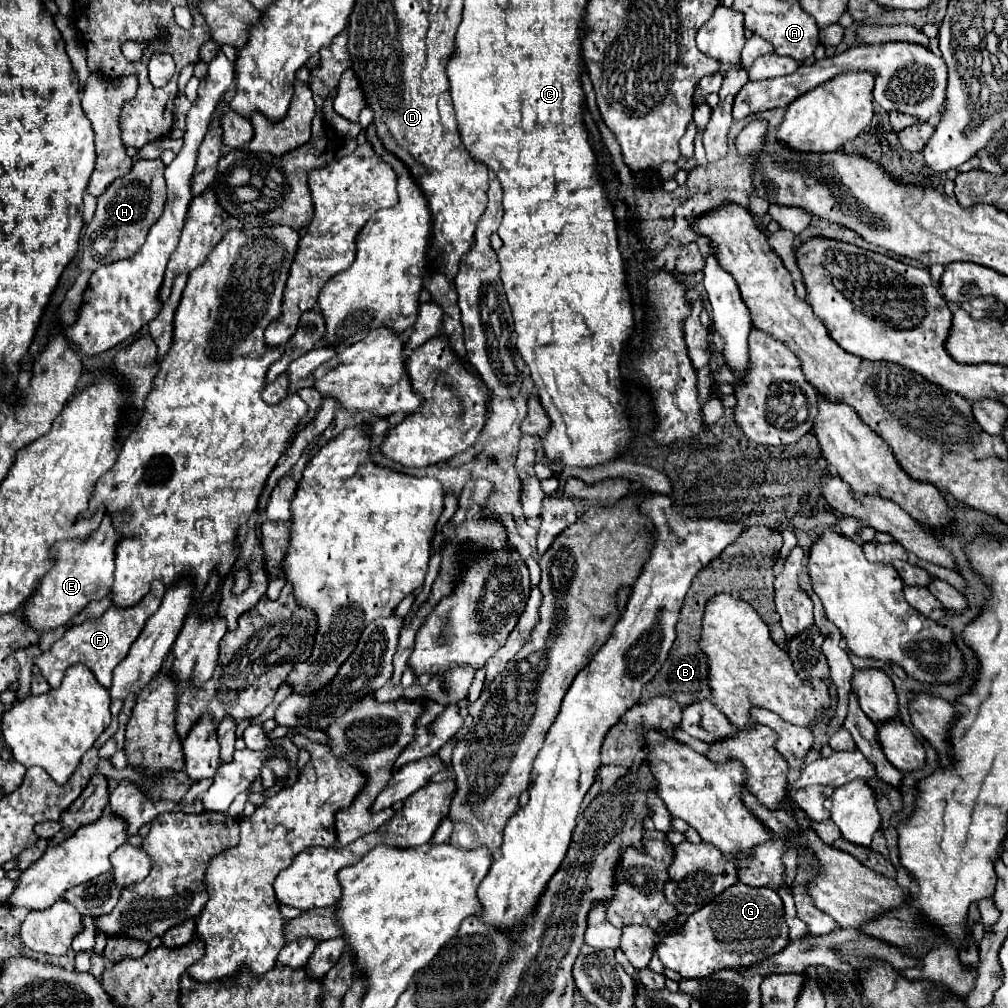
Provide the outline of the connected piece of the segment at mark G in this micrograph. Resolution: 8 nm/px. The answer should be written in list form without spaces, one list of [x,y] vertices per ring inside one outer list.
[[[735,883],[709,905],[689,915],[679,931],[663,937],[657,955],[667,969],[677,971],[685,979],[699,979],[715,969],[745,967],[761,961],[767,955],[779,953],[787,943],[789,927],[783,919],[783,901],[777,891]]]

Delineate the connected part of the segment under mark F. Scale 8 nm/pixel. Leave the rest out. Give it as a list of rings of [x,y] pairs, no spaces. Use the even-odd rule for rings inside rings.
[[[153,581],[151,591],[133,607],[127,609],[119,609],[119,607],[111,607],[107,609],[101,617],[97,619],[87,619],[81,625],[73,625],[71,629],[65,631],[65,635],[55,641],[51,645],[49,651],[41,653],[39,657],[35,657],[35,665],[39,667],[39,671],[45,675],[47,683],[51,685],[51,689],[61,685],[61,677],[65,675],[65,669],[75,665],[75,663],[83,663],[87,665],[97,681],[103,687],[111,687],[111,677],[113,677],[113,669],[125,659],[131,643],[137,639],[137,635],[141,633],[145,621],[159,609],[161,599],[165,595],[165,585],[161,581]]]

